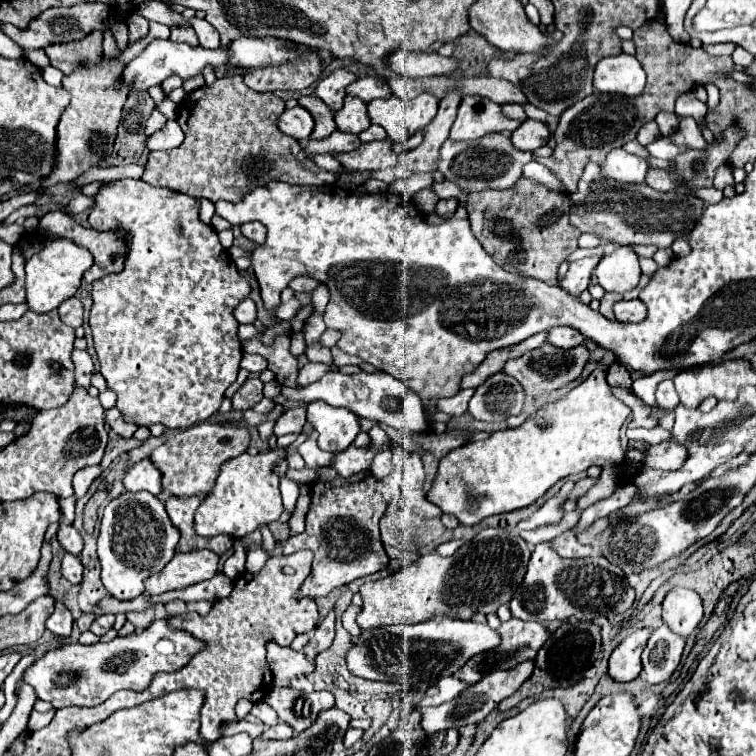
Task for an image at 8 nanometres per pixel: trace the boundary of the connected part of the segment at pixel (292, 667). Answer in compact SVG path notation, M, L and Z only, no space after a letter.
M268 643L266 659L276 687L292 687L290 681L294 677L314 671L314 663L310 663L304 653L292 651L290 647L280 647L276 643Z

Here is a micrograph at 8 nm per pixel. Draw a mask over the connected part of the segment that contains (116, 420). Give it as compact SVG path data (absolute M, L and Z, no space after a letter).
M116 407L106 411L106 421L108 421L110 429L116 431L120 437L132 437L132 435L136 433L136 429L138 429L138 425L128 425L128 423L124 421L122 413L120 413Z

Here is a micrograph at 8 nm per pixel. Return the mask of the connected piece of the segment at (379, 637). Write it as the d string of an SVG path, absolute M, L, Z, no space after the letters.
M434 617L434 619L418 623L418 625L390 625L390 627L378 627L378 629L364 629L360 633L360 637L352 639L352 649L346 653L346 665L350 667L350 673L354 673L356 677L362 677L362 679L402 683L408 689L426 691L442 675L452 675L470 657L490 651L498 643L500 643L500 635L494 629L490 629L486 623L460 621L460 619L452 619L452 617Z

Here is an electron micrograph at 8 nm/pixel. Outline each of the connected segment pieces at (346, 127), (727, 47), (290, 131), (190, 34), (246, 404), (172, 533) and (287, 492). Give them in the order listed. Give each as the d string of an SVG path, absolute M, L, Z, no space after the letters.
M346 97L344 105L340 111L334 113L336 129L344 133L362 133L364 129L370 127L368 113L366 113L366 103L360 101L358 97Z
M720 43L720 45L704 45L706 53L710 55L732 55L734 43Z
M298 105L294 109L284 109L278 117L278 129L298 141L306 141L314 129L314 121L310 113Z
M191 26L171 27L170 40L175 42L183 42L188 45L198 45L198 38Z
M248 377L244 381L244 385L234 393L232 397L232 407L238 409L238 411L244 411L244 409L250 409L254 407L256 403L260 403L260 399L264 397L262 395L262 381L258 377Z
M124 493L110 501L104 509L98 559L102 565L102 583L118 601L130 601L142 595L144 579L162 571L174 557L180 531L168 519L164 503L150 493Z
M282 477L282 479L280 479L280 493L282 493L284 507L286 507L288 511L294 511L296 499L298 499L298 493L300 493L300 491L298 491L298 483Z

